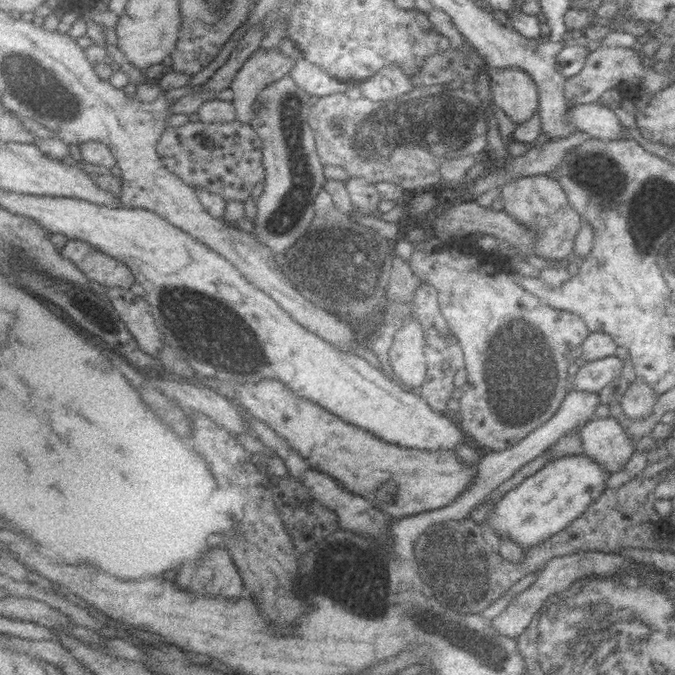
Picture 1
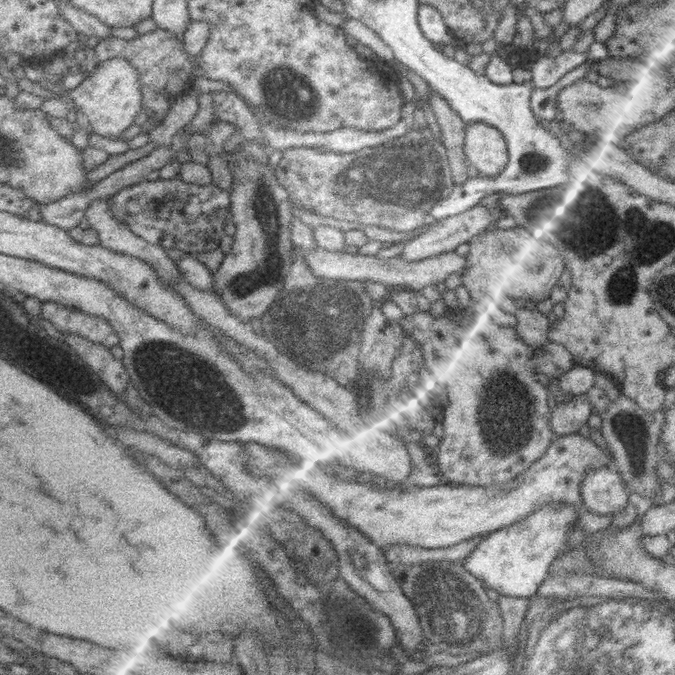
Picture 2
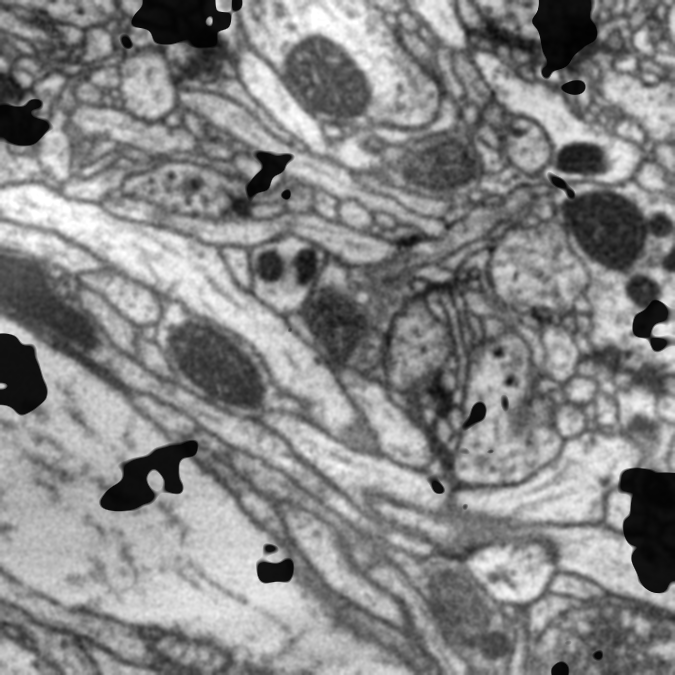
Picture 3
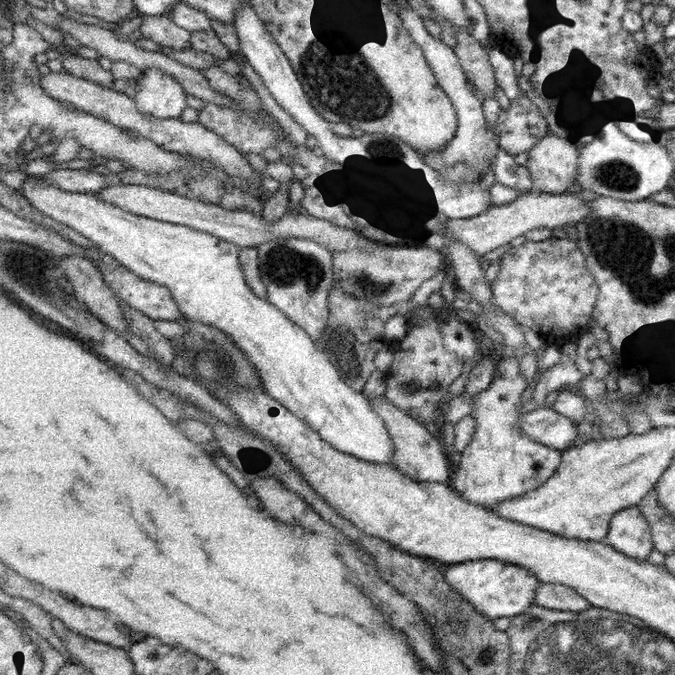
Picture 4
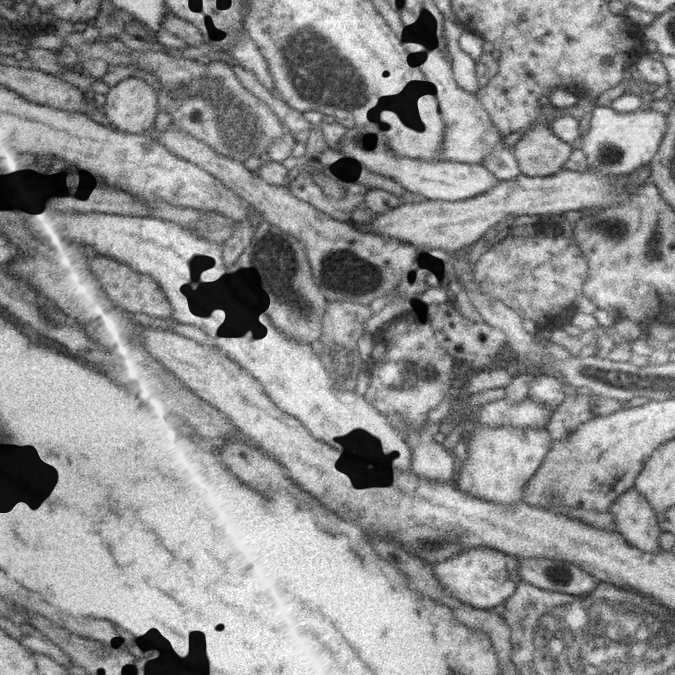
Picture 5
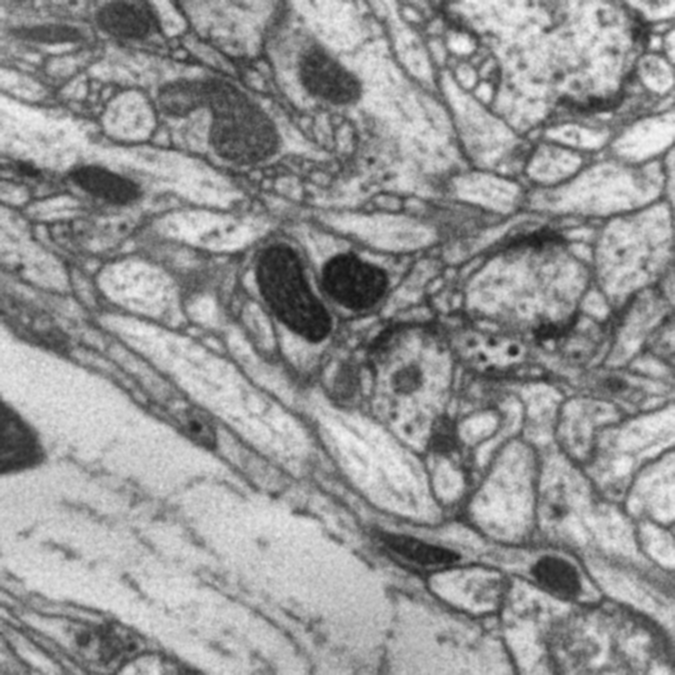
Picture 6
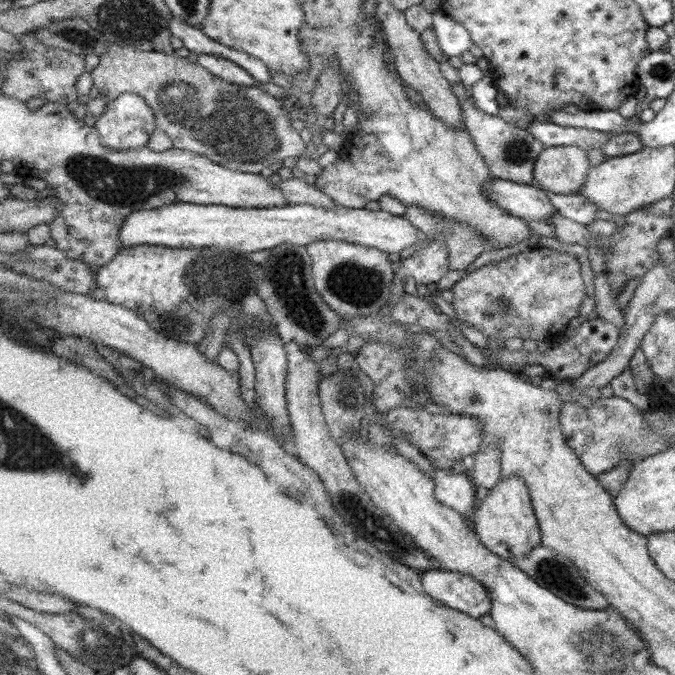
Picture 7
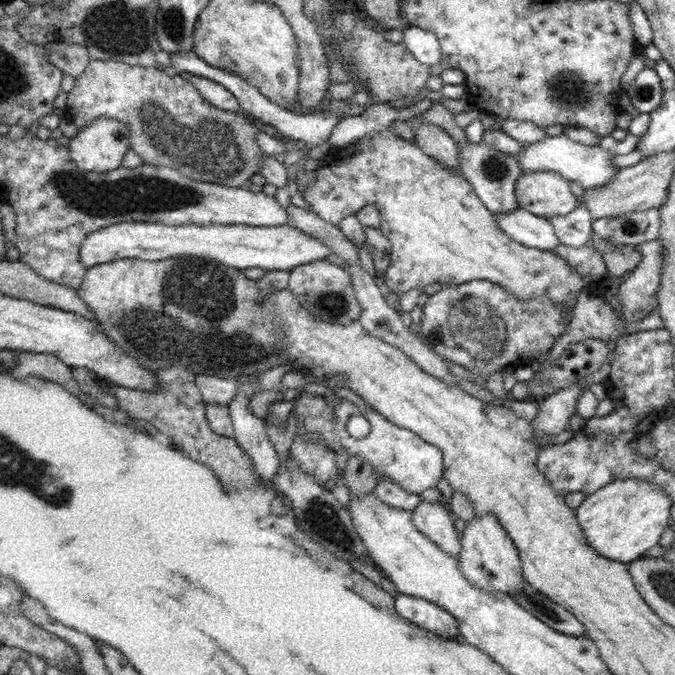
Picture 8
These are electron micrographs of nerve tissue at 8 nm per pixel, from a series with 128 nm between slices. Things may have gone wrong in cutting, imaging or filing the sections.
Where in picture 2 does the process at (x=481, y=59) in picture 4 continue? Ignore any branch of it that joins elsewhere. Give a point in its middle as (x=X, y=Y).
(x=451, y=128)

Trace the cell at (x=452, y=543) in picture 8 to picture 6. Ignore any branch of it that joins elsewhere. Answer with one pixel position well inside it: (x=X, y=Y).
(x=449, y=484)

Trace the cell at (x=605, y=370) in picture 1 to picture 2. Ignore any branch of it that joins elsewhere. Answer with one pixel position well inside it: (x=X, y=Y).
(x=569, y=414)

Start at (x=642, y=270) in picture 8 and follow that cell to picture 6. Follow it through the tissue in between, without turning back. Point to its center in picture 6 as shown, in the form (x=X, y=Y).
(x=648, y=310)

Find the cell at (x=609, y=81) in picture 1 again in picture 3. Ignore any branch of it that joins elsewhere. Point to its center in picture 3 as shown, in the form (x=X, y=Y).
(x=666, y=110)

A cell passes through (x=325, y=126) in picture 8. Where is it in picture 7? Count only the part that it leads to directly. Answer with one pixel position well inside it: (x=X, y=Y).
(x=193, y=40)

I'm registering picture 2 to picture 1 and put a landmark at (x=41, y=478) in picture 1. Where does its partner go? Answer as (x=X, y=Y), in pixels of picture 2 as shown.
(x=23, y=541)

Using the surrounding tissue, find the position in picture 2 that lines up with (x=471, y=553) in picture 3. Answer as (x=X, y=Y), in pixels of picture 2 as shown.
(x=458, y=553)

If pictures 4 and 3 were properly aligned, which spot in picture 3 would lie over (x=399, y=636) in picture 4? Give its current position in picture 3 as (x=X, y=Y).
(x=406, y=630)

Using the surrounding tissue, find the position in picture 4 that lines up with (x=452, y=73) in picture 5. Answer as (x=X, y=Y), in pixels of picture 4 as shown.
(x=474, y=87)

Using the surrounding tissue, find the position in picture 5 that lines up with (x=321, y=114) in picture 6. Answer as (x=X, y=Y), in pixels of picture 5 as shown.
(x=318, y=109)

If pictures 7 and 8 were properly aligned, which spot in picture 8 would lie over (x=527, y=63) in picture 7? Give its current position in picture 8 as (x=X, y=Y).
(x=504, y=82)

